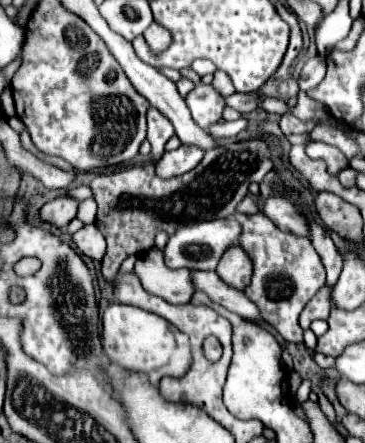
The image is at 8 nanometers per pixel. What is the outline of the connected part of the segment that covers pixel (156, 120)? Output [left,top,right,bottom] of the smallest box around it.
[146,107,174,163]

